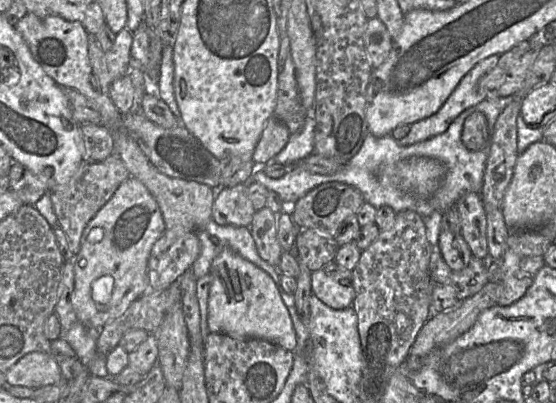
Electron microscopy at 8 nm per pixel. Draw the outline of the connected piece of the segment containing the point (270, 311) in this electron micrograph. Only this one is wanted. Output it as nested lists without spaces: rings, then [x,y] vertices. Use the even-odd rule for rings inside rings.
[[[230,248],[223,249],[214,258],[211,265],[210,274],[213,277],[213,281],[209,289],[207,324],[208,324],[208,329],[211,333],[225,333],[237,339],[245,339],[245,338],[264,339],[264,340],[273,342],[286,350],[289,350],[289,351],[295,350],[296,345],[297,345],[297,336],[296,336],[296,332],[293,326],[291,316],[289,314],[289,311],[286,305],[284,304],[282,300],[282,297],[280,295],[280,292],[278,290],[276,283],[273,281],[273,279],[270,277],[269,274],[267,274],[264,270],[262,270],[261,268],[259,268],[252,262],[244,259],[242,256],[240,256],[238,253],[236,253]]]

